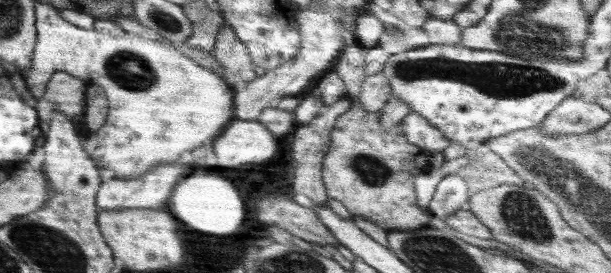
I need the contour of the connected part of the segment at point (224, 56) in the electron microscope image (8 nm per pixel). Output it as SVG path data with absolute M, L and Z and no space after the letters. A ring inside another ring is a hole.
M224 22L214 45L212 54L222 66L221 77L230 87L236 90L243 87L242 82L247 84L255 79L255 65L228 22Z

